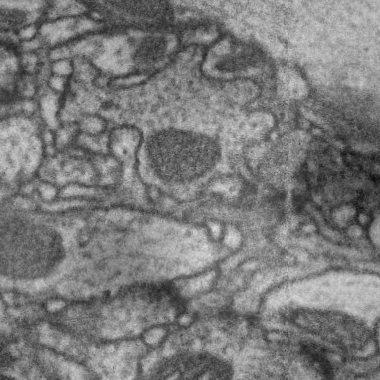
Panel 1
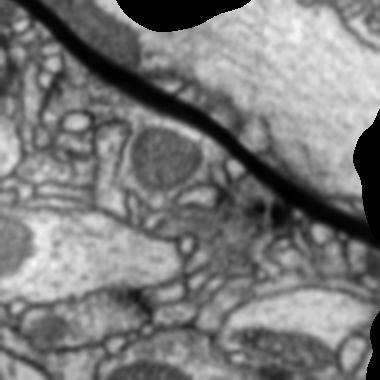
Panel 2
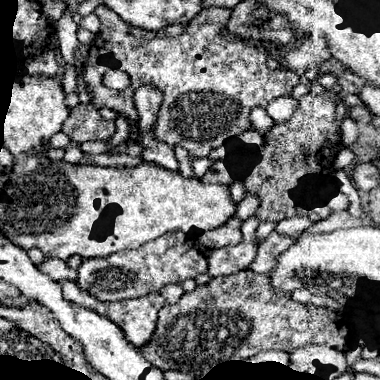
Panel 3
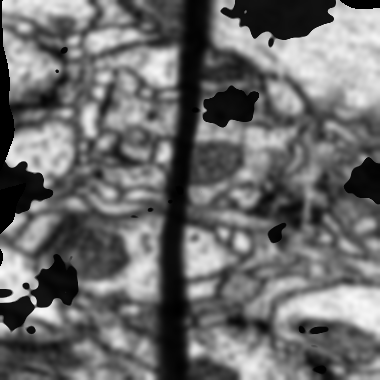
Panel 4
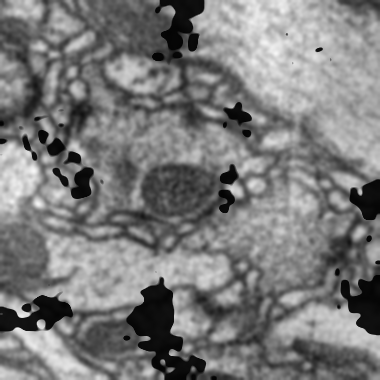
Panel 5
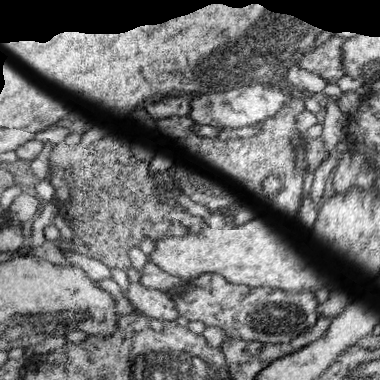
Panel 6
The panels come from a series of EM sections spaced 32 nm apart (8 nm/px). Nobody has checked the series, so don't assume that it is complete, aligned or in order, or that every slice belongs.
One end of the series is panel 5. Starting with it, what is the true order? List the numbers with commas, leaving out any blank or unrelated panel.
5, 6, 3, 2, 1, 4

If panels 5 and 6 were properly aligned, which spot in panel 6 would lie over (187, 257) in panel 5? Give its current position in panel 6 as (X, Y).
(206, 242)

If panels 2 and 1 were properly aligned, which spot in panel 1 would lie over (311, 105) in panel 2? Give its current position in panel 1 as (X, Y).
(345, 50)

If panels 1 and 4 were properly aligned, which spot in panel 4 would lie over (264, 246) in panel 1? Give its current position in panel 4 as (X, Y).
(275, 254)

